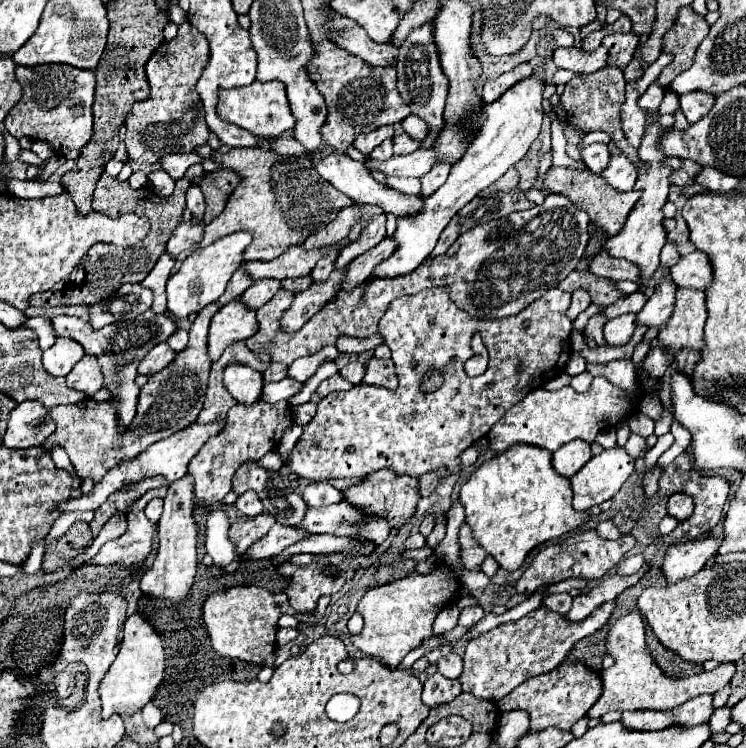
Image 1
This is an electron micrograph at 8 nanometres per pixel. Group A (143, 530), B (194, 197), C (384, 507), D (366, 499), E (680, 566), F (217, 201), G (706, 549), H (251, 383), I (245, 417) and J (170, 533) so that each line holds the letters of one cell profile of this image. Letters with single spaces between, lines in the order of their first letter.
A
B
C D
E G
F
H
I
J

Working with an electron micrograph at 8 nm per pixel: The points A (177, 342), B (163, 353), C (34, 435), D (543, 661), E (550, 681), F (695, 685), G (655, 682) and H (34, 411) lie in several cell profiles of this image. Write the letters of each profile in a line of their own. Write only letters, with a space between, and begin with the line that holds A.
A
B
C H
D
E
F G

